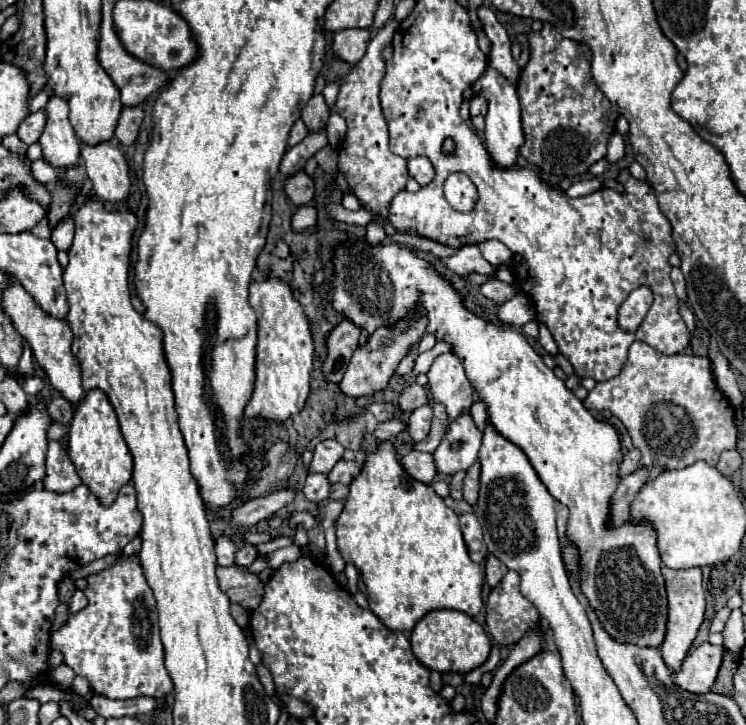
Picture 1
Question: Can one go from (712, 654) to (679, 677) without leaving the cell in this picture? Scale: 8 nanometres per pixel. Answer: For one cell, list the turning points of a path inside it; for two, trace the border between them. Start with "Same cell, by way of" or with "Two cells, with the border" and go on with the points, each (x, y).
Same cell, by way of (693, 660)

